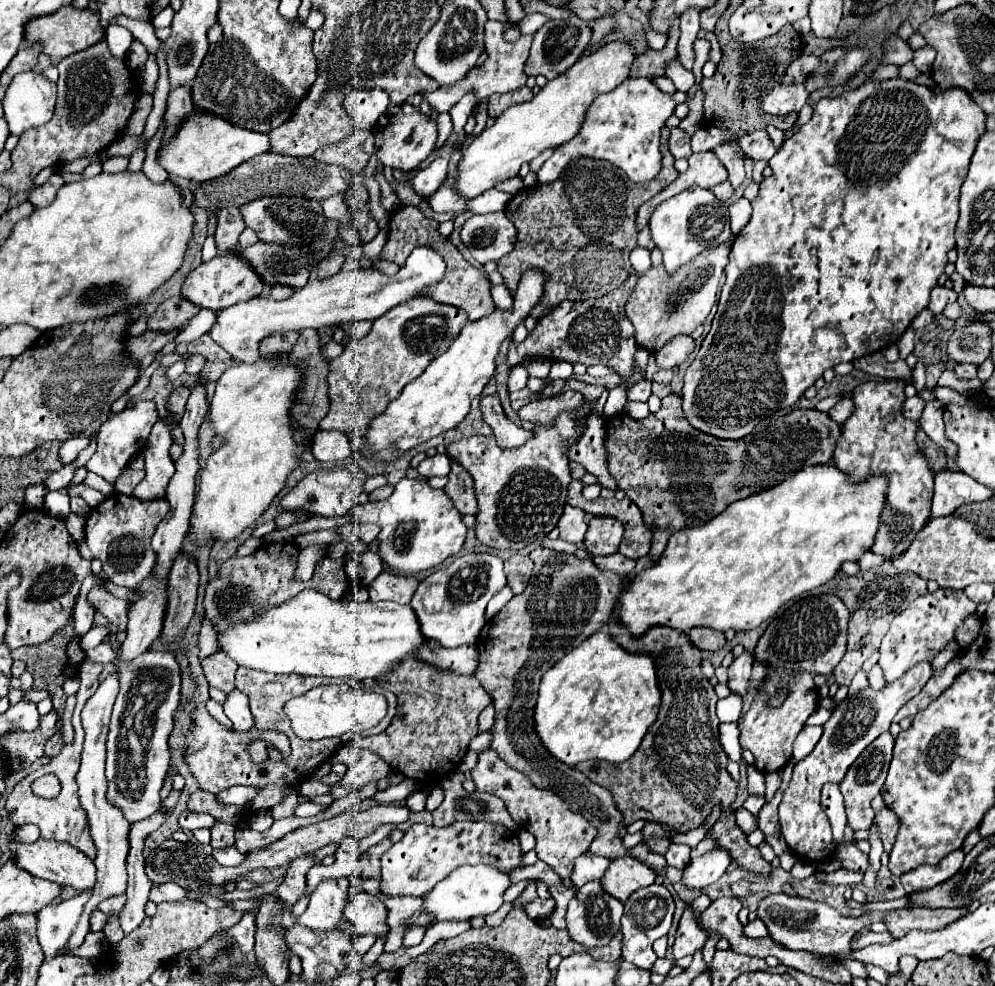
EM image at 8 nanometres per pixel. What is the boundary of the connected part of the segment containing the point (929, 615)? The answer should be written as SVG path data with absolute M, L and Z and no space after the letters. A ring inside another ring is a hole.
M939 587L935 593L925 593L917 597L905 611L895 615L891 621L889 631L885 633L879 653L879 665L885 673L885 681L895 681L901 677L907 669L921 661L933 661L933 657L955 637L955 629L963 623L967 615L975 613L975 603L959 589Z

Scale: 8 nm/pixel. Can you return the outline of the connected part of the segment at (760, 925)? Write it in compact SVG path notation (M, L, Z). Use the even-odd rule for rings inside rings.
M755 919L755 921L751 921L751 923L747 923L745 927L743 927L743 933L745 933L745 937L767 937L767 933L765 933L765 923L761 921L761 919Z

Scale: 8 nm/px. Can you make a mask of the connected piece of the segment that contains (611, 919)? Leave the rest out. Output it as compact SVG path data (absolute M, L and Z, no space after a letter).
M589 881L581 889L577 889L577 895L569 901L565 921L567 921L567 931L571 939L585 945L587 949L593 949L593 947L607 945L617 935L617 931L621 929L621 923L619 923L621 915L623 915L623 903L609 897L609 893L601 889L599 881Z

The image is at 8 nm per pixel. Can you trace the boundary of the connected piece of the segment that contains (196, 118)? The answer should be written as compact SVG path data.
M191 111L185 123L181 125L179 133L173 137L173 141L161 149L157 161L171 175L179 175L201 183L225 175L233 171L237 165L241 165L243 161L255 155L263 155L267 151L271 151L271 139L265 133L255 133L255 131L235 127L205 111Z

